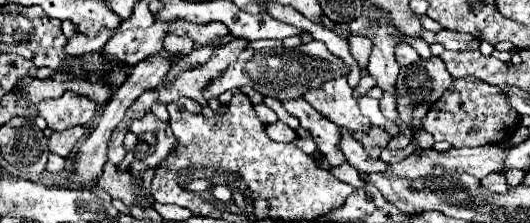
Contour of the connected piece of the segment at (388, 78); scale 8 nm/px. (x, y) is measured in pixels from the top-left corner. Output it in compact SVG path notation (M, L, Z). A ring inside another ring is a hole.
M381 22L373 40L373 52L369 56L367 74L377 80L377 88L397 96L395 80L399 76L399 64L395 60L395 44L399 40L393 36L393 26Z

